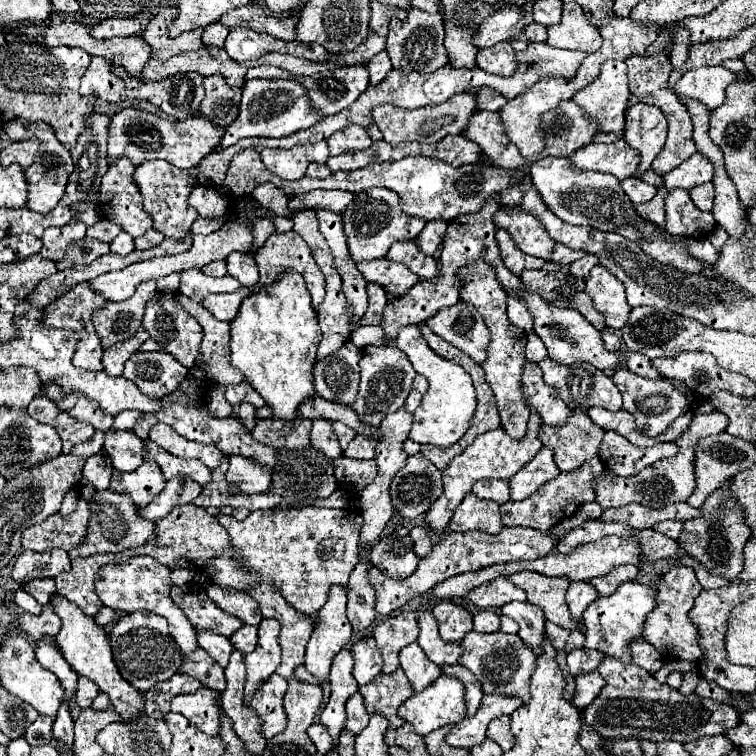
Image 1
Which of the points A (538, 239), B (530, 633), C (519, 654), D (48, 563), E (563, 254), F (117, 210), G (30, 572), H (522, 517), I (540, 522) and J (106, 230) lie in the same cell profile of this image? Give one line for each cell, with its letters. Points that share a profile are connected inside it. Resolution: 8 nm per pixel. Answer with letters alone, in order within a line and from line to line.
A
B
C
D G
E
F
H I
J

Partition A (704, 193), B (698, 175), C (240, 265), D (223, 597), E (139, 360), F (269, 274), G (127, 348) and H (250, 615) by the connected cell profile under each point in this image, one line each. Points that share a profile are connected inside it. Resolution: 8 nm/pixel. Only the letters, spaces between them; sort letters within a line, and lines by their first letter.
A
B
C
D H
E
F
G

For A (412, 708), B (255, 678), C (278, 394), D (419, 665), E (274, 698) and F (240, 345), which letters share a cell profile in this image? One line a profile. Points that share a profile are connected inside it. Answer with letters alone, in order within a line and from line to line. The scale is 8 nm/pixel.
A
B
C F
D
E

